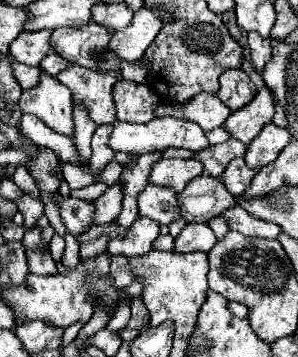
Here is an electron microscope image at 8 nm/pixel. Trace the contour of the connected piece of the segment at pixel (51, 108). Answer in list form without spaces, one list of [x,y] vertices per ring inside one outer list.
[[[41,74],[39,86],[25,90],[21,94],[19,106],[25,114],[33,114],[43,120],[53,132],[73,138],[75,124],[73,124],[73,104],[71,104],[71,90],[63,88],[53,76]]]

